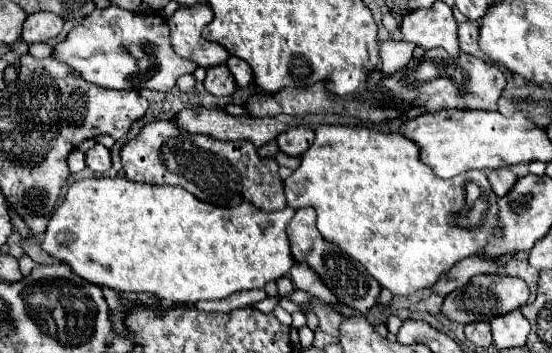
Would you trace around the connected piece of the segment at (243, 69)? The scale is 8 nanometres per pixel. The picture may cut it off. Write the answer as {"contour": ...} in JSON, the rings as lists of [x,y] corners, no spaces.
{"contour":[[[231,56],[231,58],[227,60],[227,66],[229,66],[235,82],[237,82],[241,88],[253,86],[253,72],[251,72],[251,66],[249,66],[245,60],[241,60],[241,58],[237,58],[237,56]]]}

